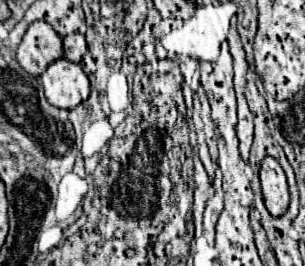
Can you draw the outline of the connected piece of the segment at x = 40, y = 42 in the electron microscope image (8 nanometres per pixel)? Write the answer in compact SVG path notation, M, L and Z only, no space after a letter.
M34 22L18 46L18 64L32 76L40 76L50 62L62 58L62 38L46 22Z

